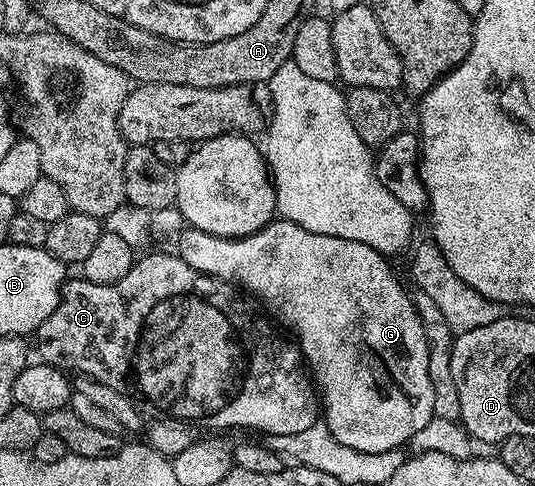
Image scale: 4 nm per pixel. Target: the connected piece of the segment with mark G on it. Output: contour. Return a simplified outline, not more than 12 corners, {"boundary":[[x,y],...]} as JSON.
{"boundary":[[273,219],[179,229],[295,332],[327,430],[403,449],[429,347],[384,254]]}

